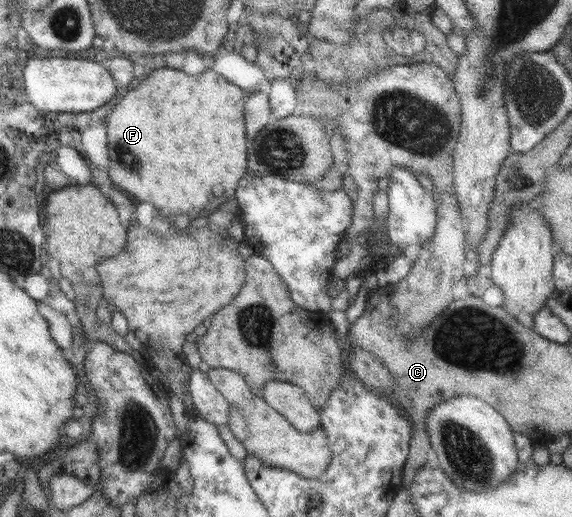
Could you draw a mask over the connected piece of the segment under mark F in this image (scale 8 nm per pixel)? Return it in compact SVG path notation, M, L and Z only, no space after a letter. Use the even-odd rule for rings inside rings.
M166 66L157 69L152 68L152 71L148 75L146 74L145 79L140 81L140 84L134 89L128 91L106 116L105 126L108 130L107 142L110 162L107 175L116 186L125 190L136 202L148 202L152 204L154 208L160 210L163 217L173 218L177 214L185 214L190 219L201 216L202 214L208 216L209 213L214 212L223 202L233 198L238 181L247 172L248 138L245 136L245 122L243 119L245 97L246 93L239 86L230 84L230 82L224 80L222 76L218 76L212 70L206 70L204 74L192 78L192 76L180 72L178 69L172 69Z

